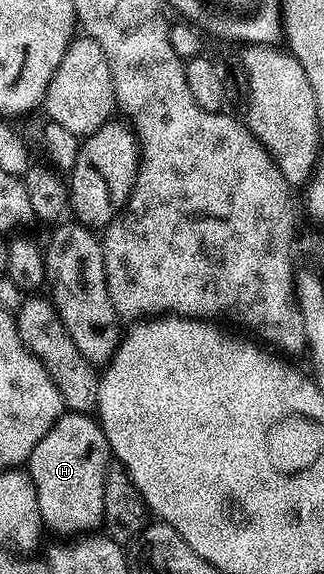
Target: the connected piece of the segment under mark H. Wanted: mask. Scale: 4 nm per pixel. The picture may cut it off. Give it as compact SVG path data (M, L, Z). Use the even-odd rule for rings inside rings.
M66 410L62 415L55 420L50 426L50 430L46 430L46 434L42 438L42 442L38 442L38 446L34 446L34 450L30 454L26 465L26 471L32 477L34 482L34 490L38 494L38 510L44 519L45 529L51 530L52 528L56 534L88 534L93 530L99 529L104 523L104 511L102 510L102 494L106 494L106 470L110 463L110 453L108 450L108 443L104 431L100 428L99 419L95 415L87 412L73 412Z

